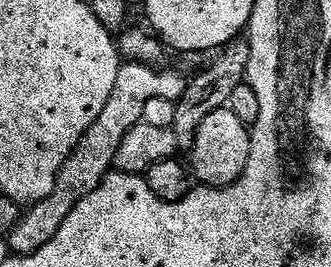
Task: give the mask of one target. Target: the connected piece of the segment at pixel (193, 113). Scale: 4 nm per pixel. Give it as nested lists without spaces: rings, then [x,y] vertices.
[[[237,39],[229,42],[215,55],[216,58],[196,79],[189,81],[185,85],[182,96],[175,102],[174,124],[171,130],[178,140],[180,150],[191,151],[194,140],[198,136],[198,128],[202,128],[202,120],[210,116],[210,112],[218,112],[227,107],[230,95],[234,93],[234,88],[245,85],[248,65],[250,64],[250,48],[247,41]]]

